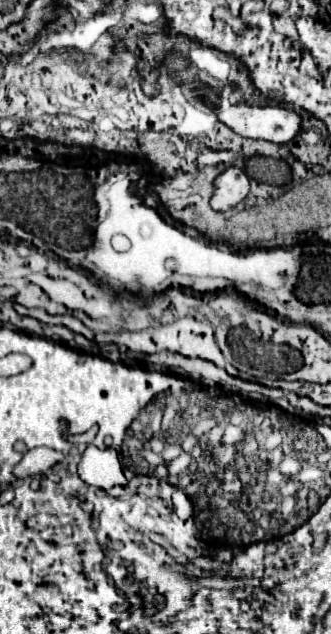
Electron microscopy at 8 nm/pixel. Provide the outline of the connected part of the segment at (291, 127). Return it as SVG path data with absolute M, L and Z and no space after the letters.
M209 92L199 94L197 98L207 108L211 108L225 126L229 126L233 132L237 132L245 138L259 138L259 140L267 140L267 142L273 142L273 144L289 144L301 132L303 118L295 110L287 110L287 108L281 108L281 106L251 106L251 104L245 104L245 102L239 102L239 104L233 104L233 106L221 106L221 104L217 104L209 98Z

